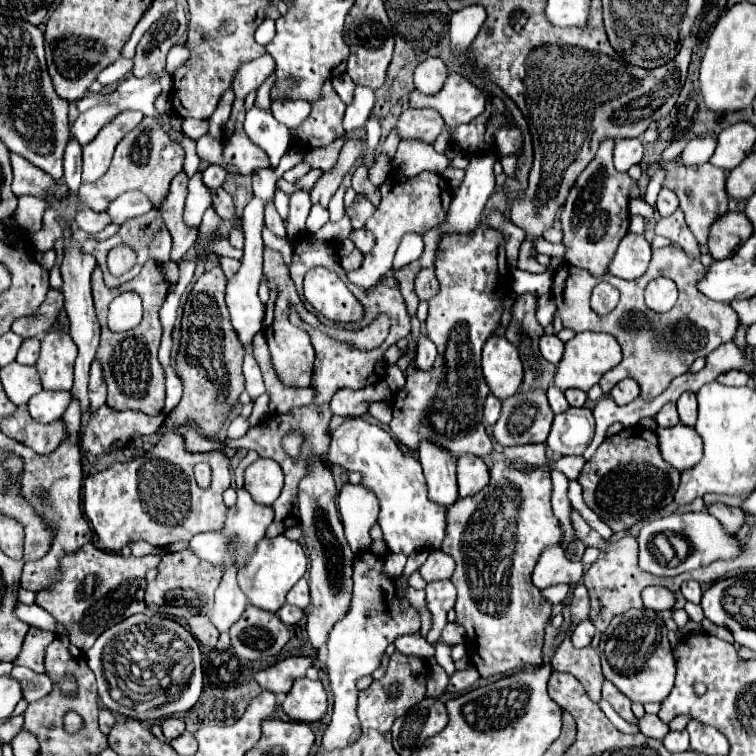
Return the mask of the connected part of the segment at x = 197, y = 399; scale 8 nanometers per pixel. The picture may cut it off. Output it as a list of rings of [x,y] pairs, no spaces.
[[[213,267],[209,271],[205,271],[193,285],[193,291],[187,299],[185,305],[185,317],[183,317],[183,329],[181,329],[181,351],[177,357],[177,375],[183,381],[183,399],[181,403],[167,415],[165,427],[181,427],[185,423],[191,423],[195,427],[199,427],[203,431],[203,435],[207,437],[215,437],[221,429],[221,425],[225,423],[229,411],[233,409],[233,405],[239,401],[241,391],[245,389],[245,379],[241,373],[241,365],[243,365],[243,349],[241,343],[229,323],[229,311],[225,307],[223,295],[225,295],[225,285],[227,279],[223,275],[223,271],[219,267]]]

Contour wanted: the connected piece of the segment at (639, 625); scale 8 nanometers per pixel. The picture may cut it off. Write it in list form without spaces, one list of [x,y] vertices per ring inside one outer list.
[[[629,609],[623,615],[615,615],[601,635],[599,643],[603,675],[631,701],[651,703],[663,701],[675,681],[675,659],[667,639],[667,627],[661,615],[651,609]]]

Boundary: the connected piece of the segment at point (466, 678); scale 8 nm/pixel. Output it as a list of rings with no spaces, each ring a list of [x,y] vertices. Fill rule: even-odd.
[[[471,665],[471,667],[467,667],[465,671],[457,671],[457,673],[449,679],[449,685],[447,685],[445,691],[449,691],[449,693],[465,691],[465,689],[469,689],[477,679],[479,679],[479,673],[477,673],[475,667]]]

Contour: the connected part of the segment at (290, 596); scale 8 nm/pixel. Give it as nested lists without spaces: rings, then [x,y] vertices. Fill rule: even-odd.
[[[307,579],[297,581],[297,583],[289,589],[289,593],[287,593],[287,603],[289,603],[289,605],[295,605],[295,607],[299,607],[299,609],[305,609],[305,607],[309,605],[309,583],[307,583]]]

